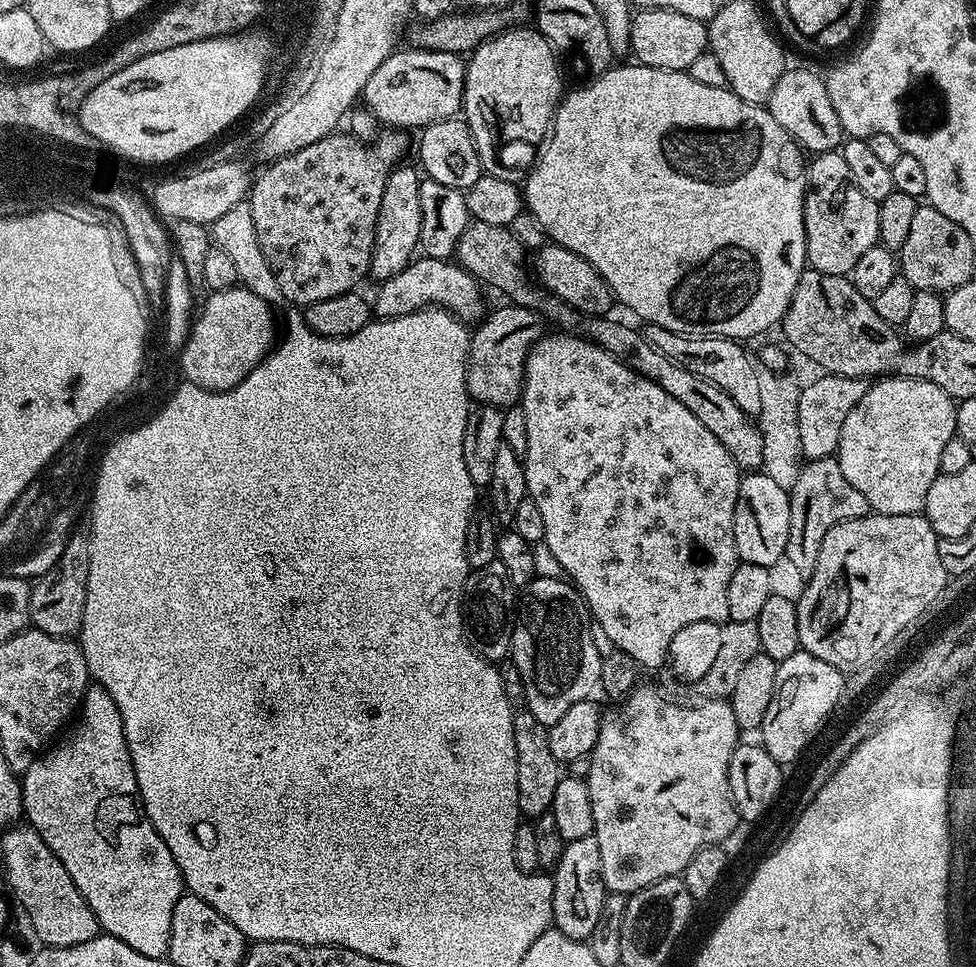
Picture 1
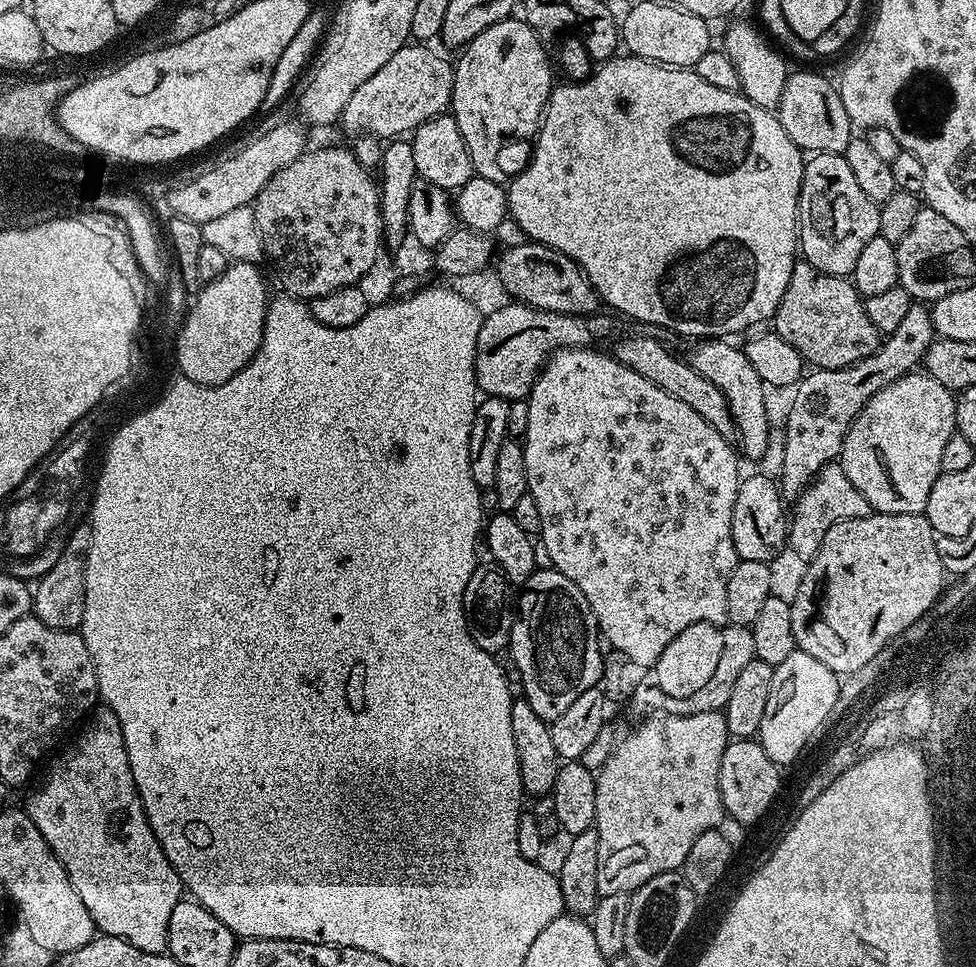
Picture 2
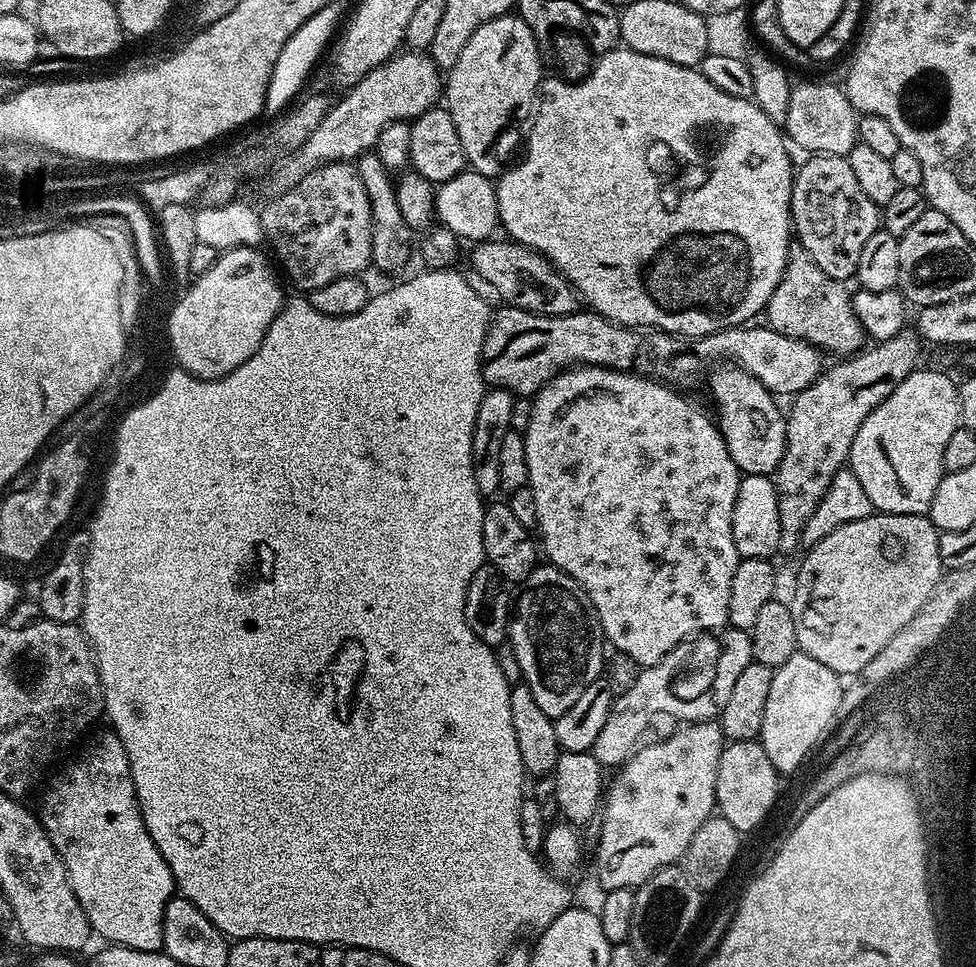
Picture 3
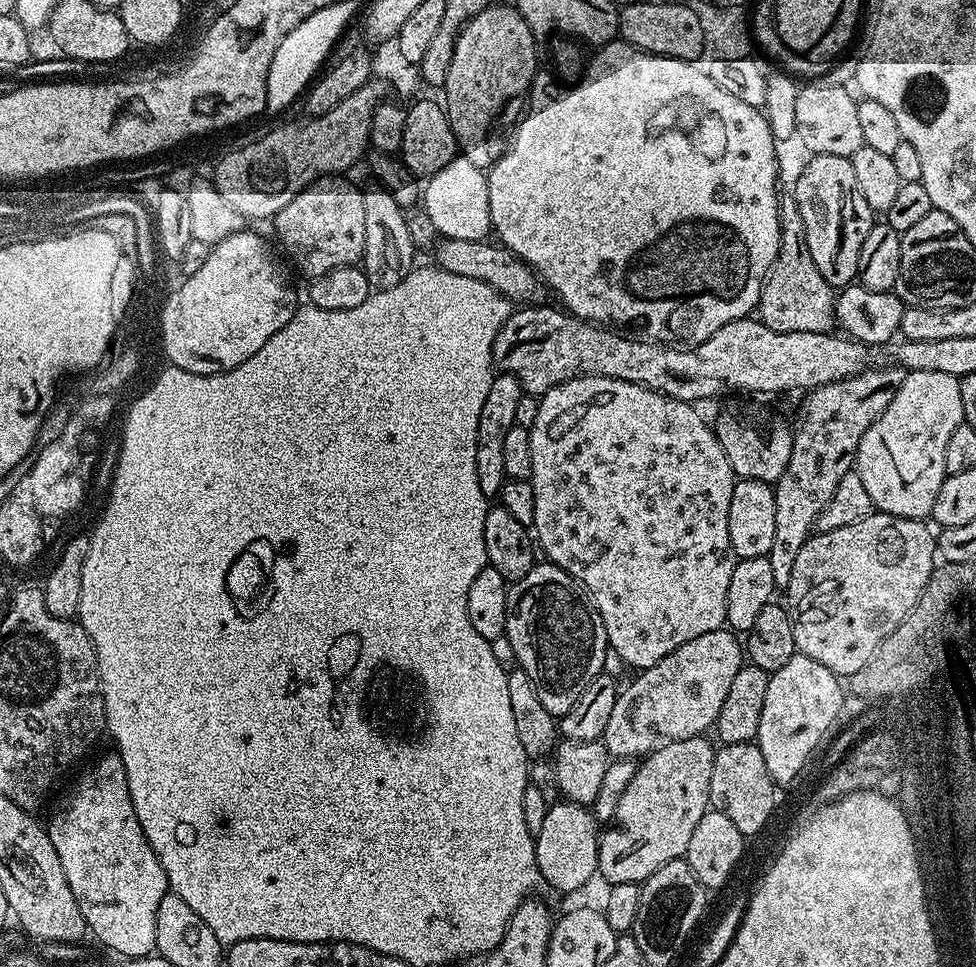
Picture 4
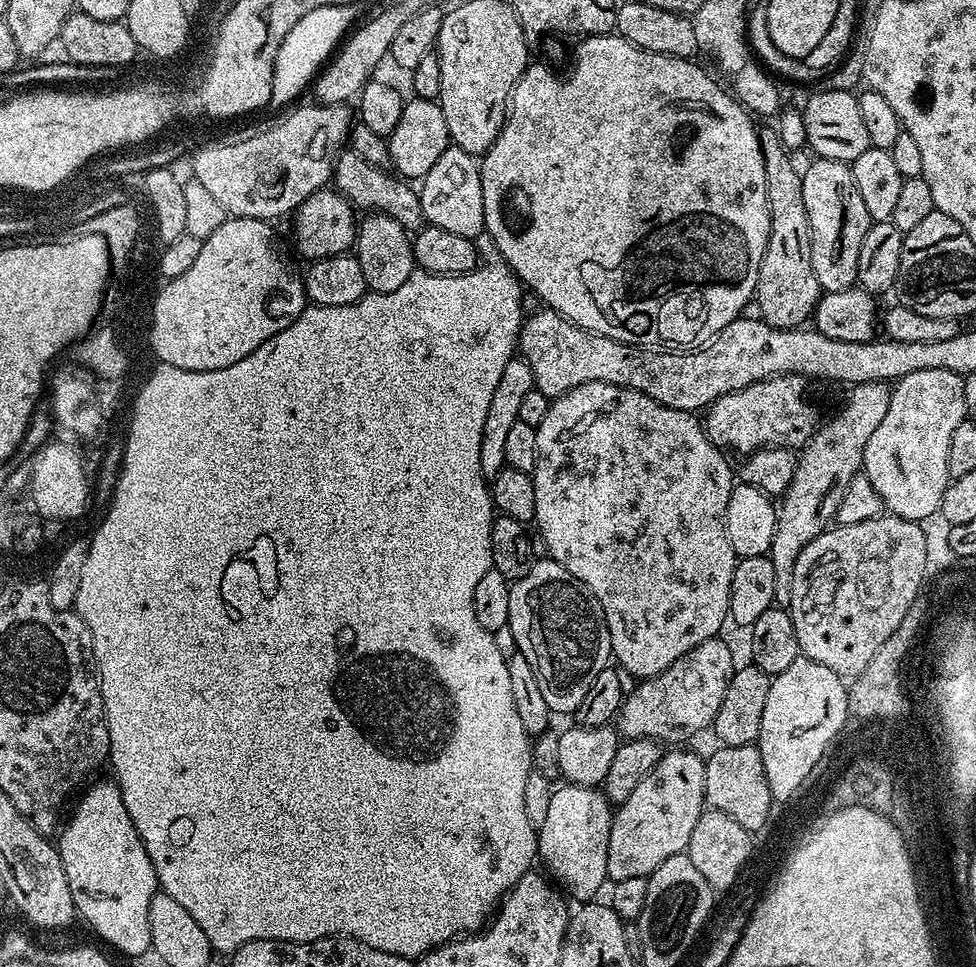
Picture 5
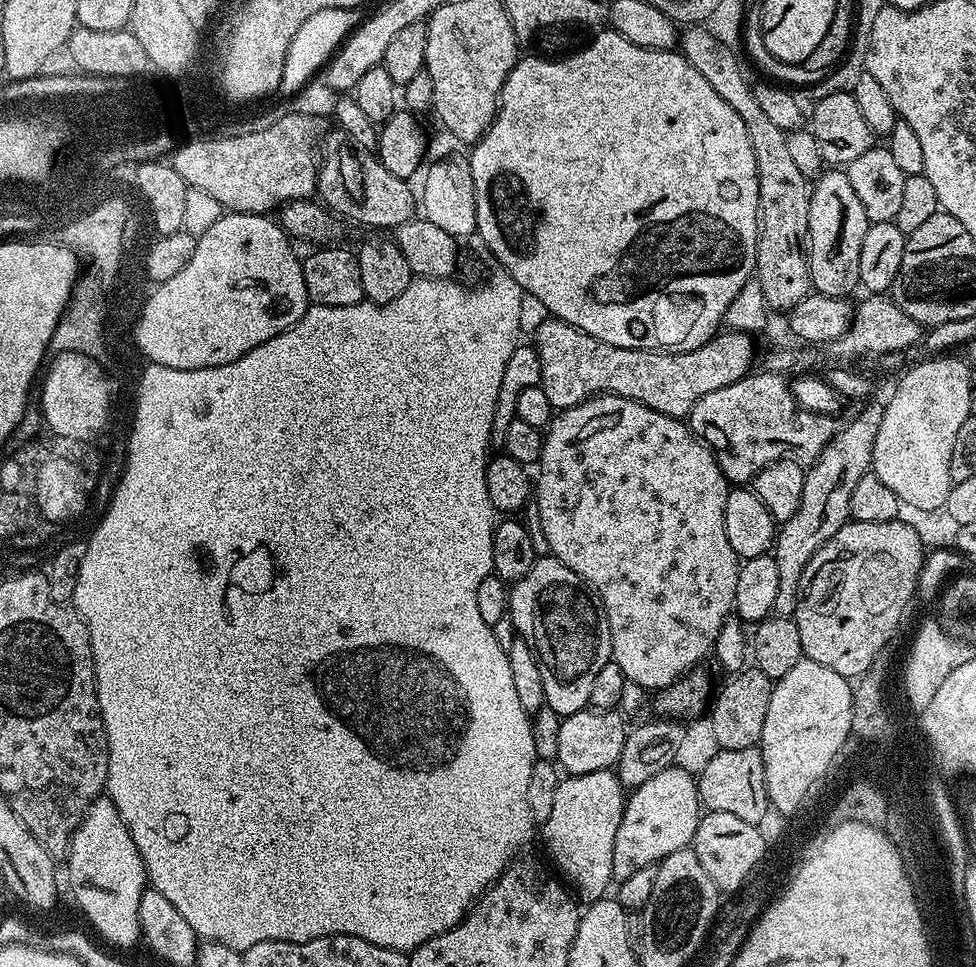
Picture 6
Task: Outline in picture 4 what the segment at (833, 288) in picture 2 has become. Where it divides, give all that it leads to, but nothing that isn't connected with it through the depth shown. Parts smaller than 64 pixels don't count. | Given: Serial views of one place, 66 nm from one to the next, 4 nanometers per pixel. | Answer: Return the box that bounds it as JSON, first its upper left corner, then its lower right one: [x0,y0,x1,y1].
[758,194,837,332]

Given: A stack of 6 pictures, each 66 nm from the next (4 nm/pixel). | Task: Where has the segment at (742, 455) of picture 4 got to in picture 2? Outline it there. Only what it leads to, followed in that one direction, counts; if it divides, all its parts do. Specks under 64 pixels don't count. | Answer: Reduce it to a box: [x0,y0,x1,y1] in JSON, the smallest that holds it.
[686,338,774,460]

